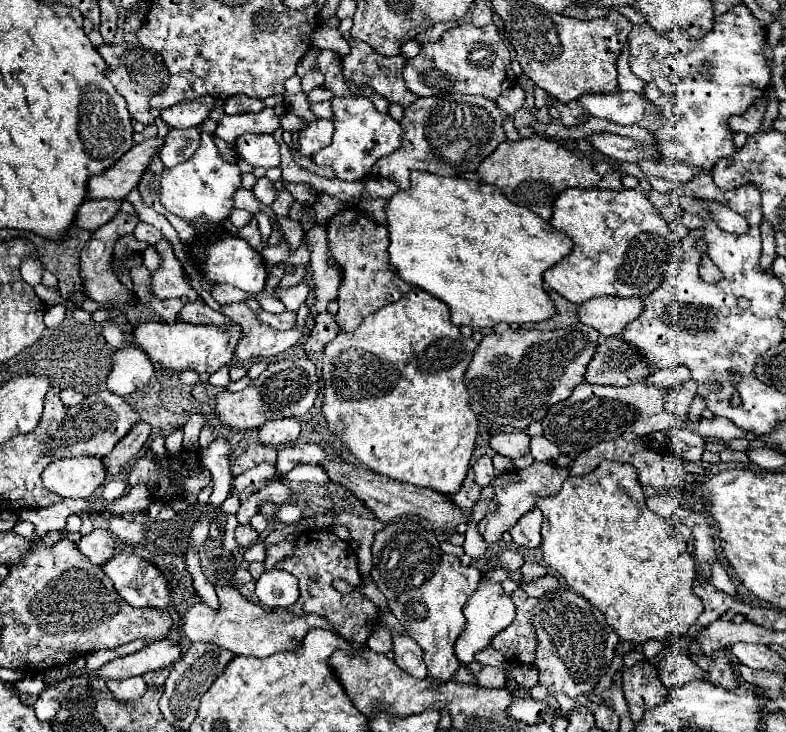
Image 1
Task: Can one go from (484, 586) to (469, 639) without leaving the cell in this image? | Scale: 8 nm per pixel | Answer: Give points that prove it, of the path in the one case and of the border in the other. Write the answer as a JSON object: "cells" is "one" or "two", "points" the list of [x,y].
{"cells":"one","points":[[483,613]]}

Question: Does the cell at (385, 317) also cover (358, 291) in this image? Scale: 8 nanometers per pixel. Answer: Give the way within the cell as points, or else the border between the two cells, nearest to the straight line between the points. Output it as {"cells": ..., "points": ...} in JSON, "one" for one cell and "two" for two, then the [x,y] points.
{"cells":"two","points":[[339,333],[354,331],[360,326],[366,316],[377,312],[388,304],[397,302],[400,298],[403,298],[403,295],[407,295],[415,287]]}

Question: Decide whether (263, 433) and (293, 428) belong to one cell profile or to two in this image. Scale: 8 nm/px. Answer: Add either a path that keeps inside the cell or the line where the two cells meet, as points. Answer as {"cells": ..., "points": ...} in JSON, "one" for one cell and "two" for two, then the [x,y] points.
{"cells":"one","points":[[278,426]]}

